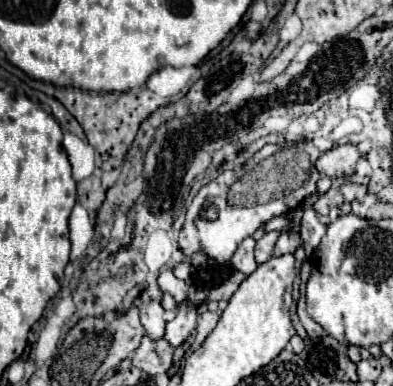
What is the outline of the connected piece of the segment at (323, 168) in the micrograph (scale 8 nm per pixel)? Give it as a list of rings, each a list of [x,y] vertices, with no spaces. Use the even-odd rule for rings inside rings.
[[[338,145],[322,153],[316,161],[316,169],[328,177],[350,177],[360,157],[364,157],[364,153],[356,145]]]

